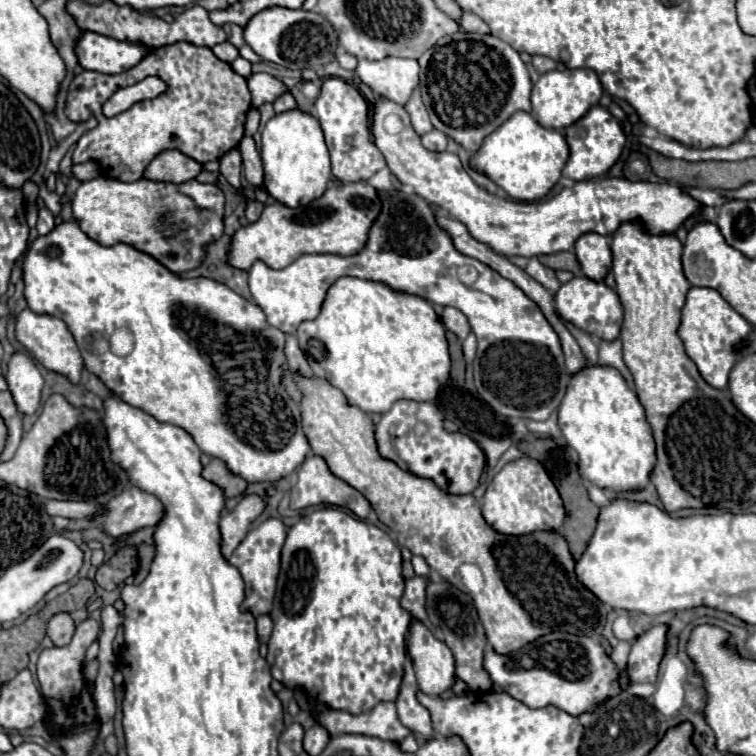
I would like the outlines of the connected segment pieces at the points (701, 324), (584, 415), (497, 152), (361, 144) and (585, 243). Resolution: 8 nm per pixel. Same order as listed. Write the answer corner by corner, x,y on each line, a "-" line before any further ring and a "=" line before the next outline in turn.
691,287
681,309
681,323
677,329
685,353
697,365
701,377
717,389
727,389
729,371
737,361
737,345
751,333
751,325
715,291
709,287
=
587,367
575,373
569,381
567,393
559,405
559,427
563,437
571,449
579,455
579,471
581,477
601,489
613,489
617,493
635,489
641,491
649,485
651,471
655,467
655,441
651,435
651,427
645,419
645,411
637,399
637,395
629,389
625,379
617,369
611,367
=
517,111
485,137
481,147
471,155
469,165
471,169
485,173
511,199
537,201
543,199
559,181
565,157
569,157
569,149
565,149
565,137
561,137
559,131
541,127
531,113
=
327,77
321,85
321,95
315,101
315,117
321,123
325,141
331,153
331,171
341,181
367,181
385,167
381,151
373,143
369,129
369,103
357,87
339,77
=
583,233
575,241
575,255
581,263
583,273
593,281
603,281
611,271
611,247
609,237
599,233

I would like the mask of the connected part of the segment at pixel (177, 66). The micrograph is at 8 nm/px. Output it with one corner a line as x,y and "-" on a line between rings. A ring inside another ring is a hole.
173,43
149,51
139,65
119,75
81,71
71,81
65,103
65,115
73,123
87,121
91,115
97,119
97,127
77,141
73,163
95,161
103,177
119,181
141,179
149,161
165,149
179,149
199,163
219,159
239,145
249,109
251,95
245,77
237,75
229,63
217,59
211,49
191,43
-
149,75
161,77
169,89
151,101
135,103
115,117
105,117
101,113
103,103
117,89
133,85

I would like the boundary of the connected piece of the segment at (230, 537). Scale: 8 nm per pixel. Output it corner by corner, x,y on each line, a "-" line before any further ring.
245,493
231,513
223,513
221,523
219,523
221,537
223,537
221,551
227,559
237,549
237,545
245,539
251,523
263,513
263,509
265,509
263,497
255,493

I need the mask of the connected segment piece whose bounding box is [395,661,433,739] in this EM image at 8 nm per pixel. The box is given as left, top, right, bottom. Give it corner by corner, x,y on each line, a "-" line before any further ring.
405,663
405,673
403,673
403,681
401,681
401,689
397,695
397,713
399,719
405,727
409,727
413,733
419,733
423,739
431,739
433,737
433,727
431,727
431,715
429,711
413,697
413,687
417,685
415,681
415,673
411,663

